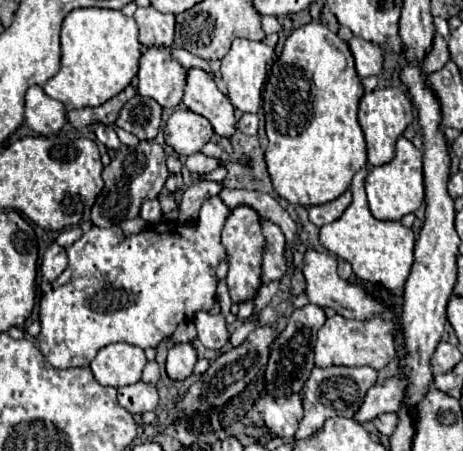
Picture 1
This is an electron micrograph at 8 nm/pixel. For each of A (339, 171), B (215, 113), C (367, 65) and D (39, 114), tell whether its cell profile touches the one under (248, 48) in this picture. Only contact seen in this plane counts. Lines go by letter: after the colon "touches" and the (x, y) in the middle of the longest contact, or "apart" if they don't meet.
A: touches (263, 90)
B: touches (230, 102)
C: apart
D: apart

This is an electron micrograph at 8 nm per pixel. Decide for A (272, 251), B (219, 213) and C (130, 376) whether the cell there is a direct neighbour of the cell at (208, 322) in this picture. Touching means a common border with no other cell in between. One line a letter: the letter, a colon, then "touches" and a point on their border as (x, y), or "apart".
A: apart
B: touches (199, 311)
C: apart

